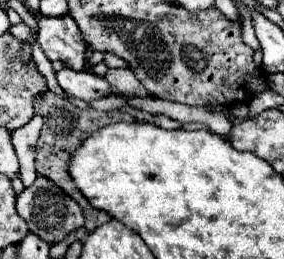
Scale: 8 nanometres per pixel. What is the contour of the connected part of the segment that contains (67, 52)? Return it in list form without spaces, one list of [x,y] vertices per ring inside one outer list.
[[[71,16],[63,18],[39,18],[39,44],[45,56],[55,62],[63,62],[65,68],[71,68],[75,72],[85,70],[85,52],[87,44],[83,40],[83,34],[79,32],[79,26]]]

